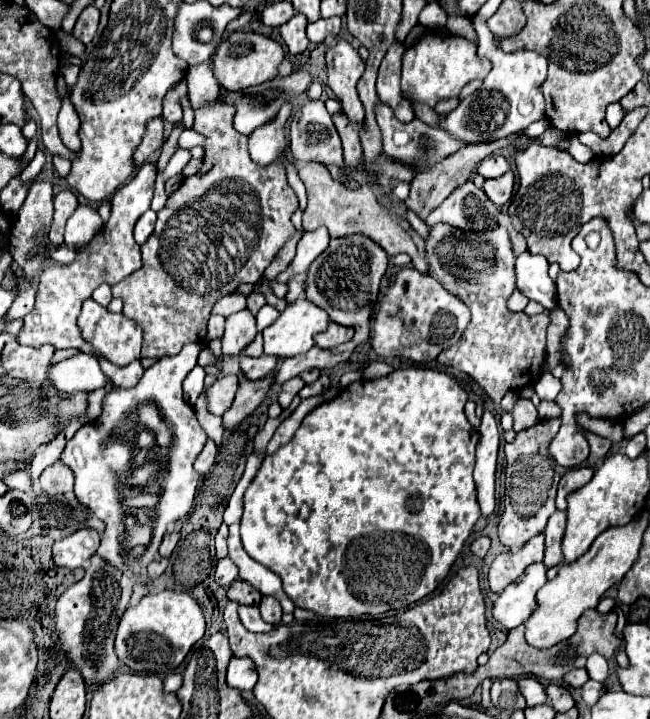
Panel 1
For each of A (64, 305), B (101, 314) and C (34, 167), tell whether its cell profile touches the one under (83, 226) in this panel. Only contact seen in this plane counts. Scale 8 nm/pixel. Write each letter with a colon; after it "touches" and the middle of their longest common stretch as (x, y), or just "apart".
A: touches (92, 237)
B: apart
C: apart

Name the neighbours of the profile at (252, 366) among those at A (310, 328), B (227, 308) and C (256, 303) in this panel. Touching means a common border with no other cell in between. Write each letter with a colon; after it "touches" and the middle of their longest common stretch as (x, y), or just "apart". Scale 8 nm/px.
A: touches (272, 355)
B: apart
C: apart

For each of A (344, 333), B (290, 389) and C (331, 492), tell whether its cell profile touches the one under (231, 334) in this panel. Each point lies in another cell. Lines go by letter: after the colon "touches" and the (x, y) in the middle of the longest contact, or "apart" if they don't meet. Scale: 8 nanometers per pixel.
A: apart
B: apart
C: apart

